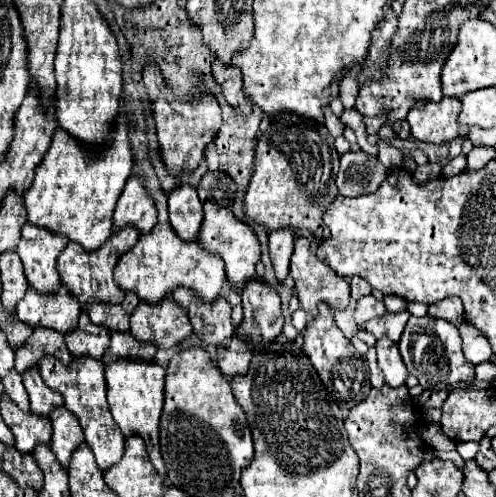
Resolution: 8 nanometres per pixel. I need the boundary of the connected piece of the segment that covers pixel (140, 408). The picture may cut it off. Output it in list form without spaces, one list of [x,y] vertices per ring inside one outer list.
[[[116,358],[106,366],[104,376],[108,384],[108,406],[122,434],[124,436],[140,434],[146,442],[150,462],[166,478],[159,443],[159,423],[164,404],[164,372],[166,370],[160,368],[156,362],[138,360],[138,358]]]

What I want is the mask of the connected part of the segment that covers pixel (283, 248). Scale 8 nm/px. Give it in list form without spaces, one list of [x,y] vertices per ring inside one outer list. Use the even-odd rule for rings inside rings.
[[[280,228],[268,234],[268,248],[270,248],[270,258],[272,258],[272,266],[274,272],[278,276],[278,280],[284,280],[288,274],[288,266],[290,266],[290,254],[294,250],[294,242],[296,238],[308,236],[308,232],[304,230],[292,230],[292,228]]]

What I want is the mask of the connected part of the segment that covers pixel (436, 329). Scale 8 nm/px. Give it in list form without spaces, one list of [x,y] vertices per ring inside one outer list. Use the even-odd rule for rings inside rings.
[[[430,314],[410,316],[398,346],[408,372],[418,378],[424,390],[450,390],[456,382],[472,382],[476,378],[474,364],[464,358],[458,328],[444,318],[432,318]]]

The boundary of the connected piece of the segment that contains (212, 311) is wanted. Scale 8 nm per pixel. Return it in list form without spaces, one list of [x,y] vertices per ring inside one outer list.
[[[178,286],[172,292],[172,298],[176,304],[182,304],[182,308],[188,310],[190,322],[194,332],[206,342],[206,344],[228,344],[234,326],[232,326],[232,306],[224,296],[218,296],[214,302],[202,302],[202,298],[192,292],[190,288]]]

